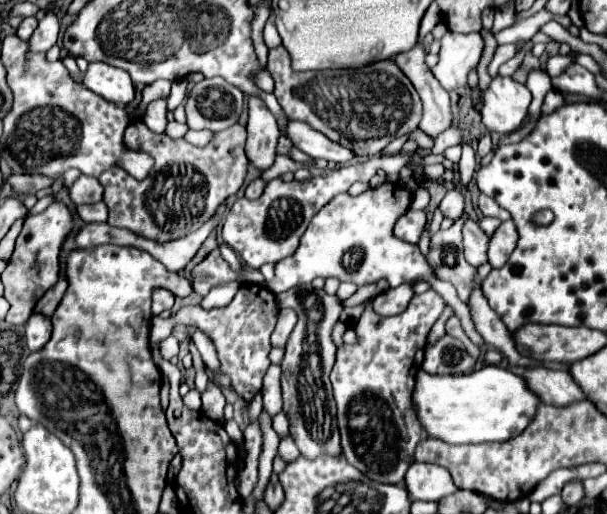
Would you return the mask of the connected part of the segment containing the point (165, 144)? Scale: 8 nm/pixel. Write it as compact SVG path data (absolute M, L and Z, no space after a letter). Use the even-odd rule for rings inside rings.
M141 119L131 121L125 129L127 147L153 155L155 167L143 181L131 179L117 167L99 177L105 187L105 205L109 207L107 223L131 229L155 241L171 241L197 231L229 195L235 195L241 189L249 165L245 137L245 127L237 123L227 131L215 133L215 139L207 147L195 147L185 139L169 139L165 133L147 131L147 125ZM193 169L199 177L193 177Z

